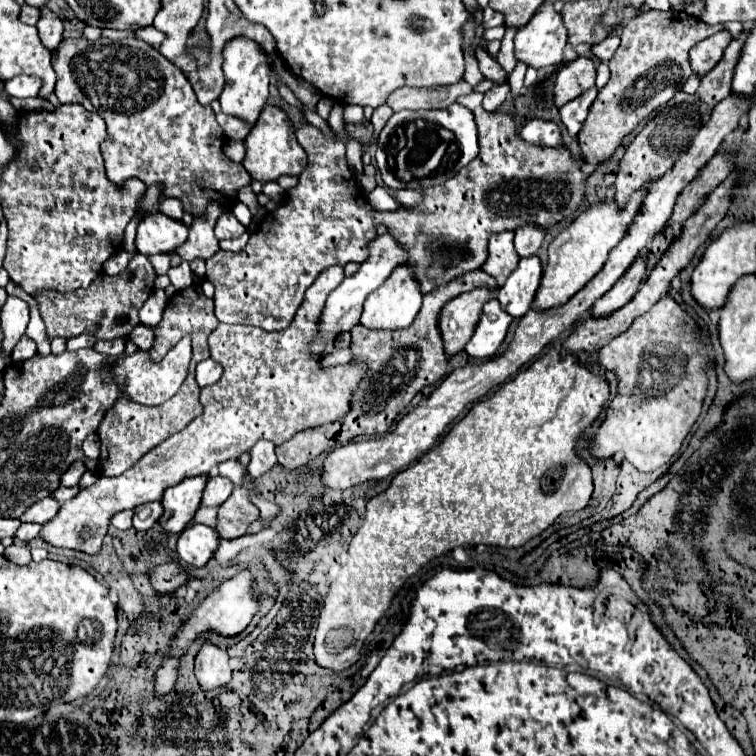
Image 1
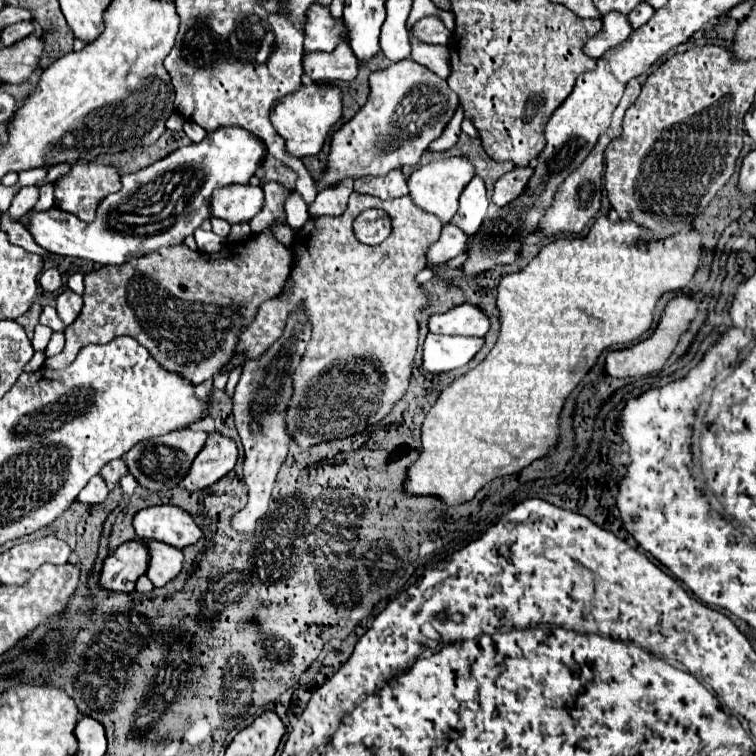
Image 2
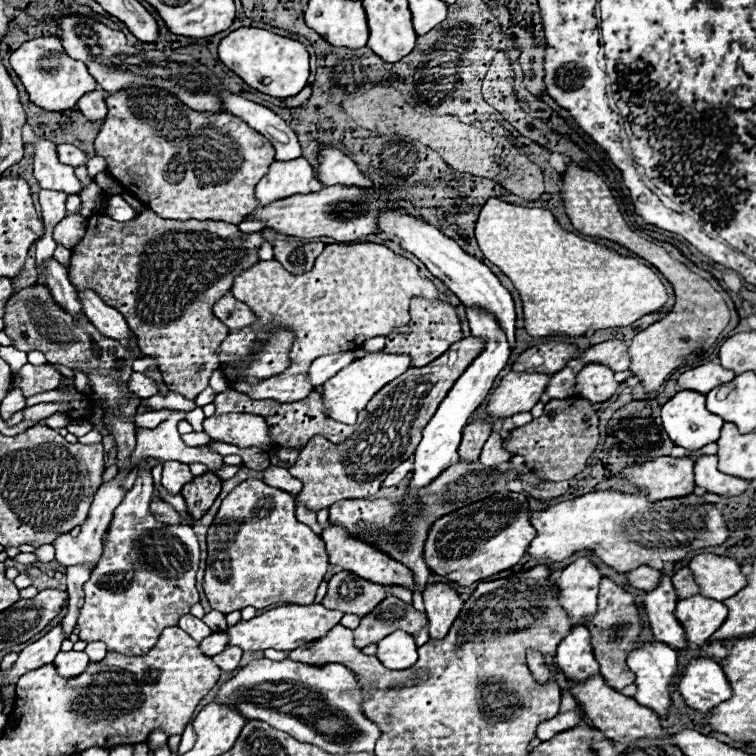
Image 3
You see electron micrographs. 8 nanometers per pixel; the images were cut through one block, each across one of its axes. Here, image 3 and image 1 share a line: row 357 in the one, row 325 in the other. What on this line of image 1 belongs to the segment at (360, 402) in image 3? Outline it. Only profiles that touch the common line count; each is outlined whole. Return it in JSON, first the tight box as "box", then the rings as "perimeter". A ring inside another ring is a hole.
{"box":[360,264,422,330],"perimeter":[[[402,264],[398,266],[388,280],[374,290],[366,302],[364,302],[364,312],[360,322],[370,328],[370,330],[380,330],[380,328],[388,328],[388,330],[396,330],[396,328],[406,328],[412,324],[412,320],[416,318],[420,306],[422,306],[422,290],[420,290],[420,282],[414,278],[414,266],[412,264]]]}

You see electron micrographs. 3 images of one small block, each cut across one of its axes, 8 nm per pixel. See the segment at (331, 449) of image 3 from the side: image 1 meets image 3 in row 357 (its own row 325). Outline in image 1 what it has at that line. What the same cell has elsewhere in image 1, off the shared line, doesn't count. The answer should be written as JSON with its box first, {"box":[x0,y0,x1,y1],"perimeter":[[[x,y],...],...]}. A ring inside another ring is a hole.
{"box":[440,290,498,354],"perimeter":[[[470,290],[454,300],[450,300],[440,314],[440,332],[444,338],[446,354],[460,352],[466,342],[472,338],[474,326],[478,324],[478,318],[482,316],[482,306],[490,302],[490,298],[496,298],[498,290]]]}

